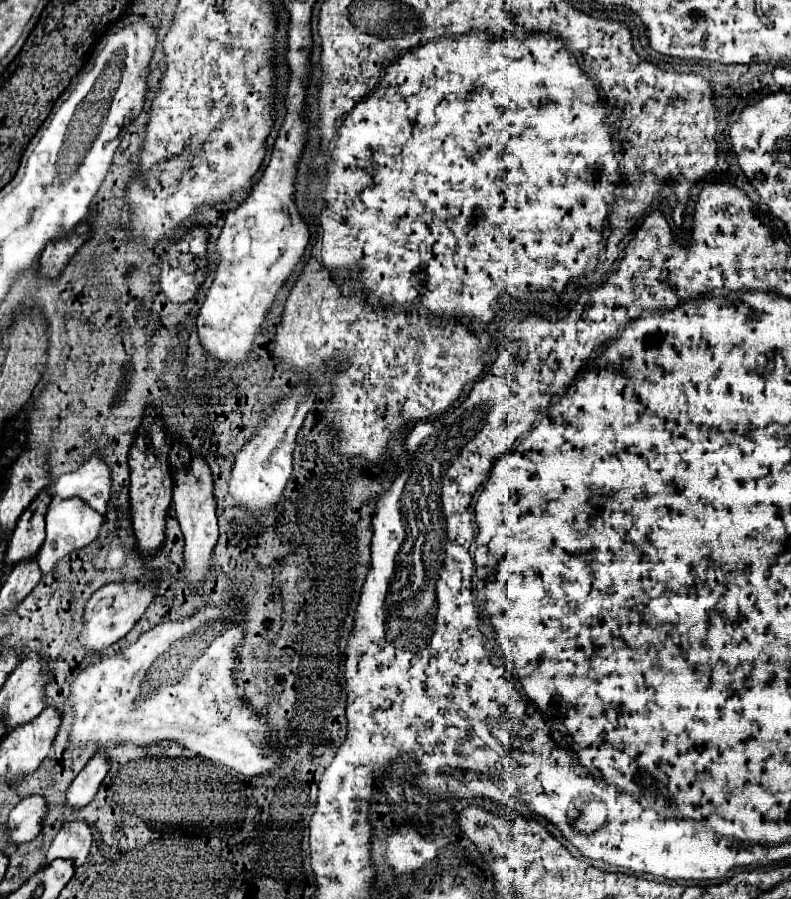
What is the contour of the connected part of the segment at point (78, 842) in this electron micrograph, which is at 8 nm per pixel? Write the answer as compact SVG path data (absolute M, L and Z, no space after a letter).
M85 820L65 822L47 852L45 864L49 864L53 858L69 858L75 862L75 866L83 866L91 848L91 840L91 828Z

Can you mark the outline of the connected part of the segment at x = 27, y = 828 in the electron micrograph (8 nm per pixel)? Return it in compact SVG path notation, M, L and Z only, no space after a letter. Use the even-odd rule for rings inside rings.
M29 796L21 800L9 814L7 836L15 844L23 844L33 840L43 826L47 814L47 800L43 796Z

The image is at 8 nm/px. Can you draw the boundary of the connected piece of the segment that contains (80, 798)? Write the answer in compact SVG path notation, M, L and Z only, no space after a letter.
M97 752L87 762L87 766L79 772L75 782L69 786L67 806L73 806L73 808L87 806L93 800L93 796L97 794L107 772L109 772L109 756L103 752Z

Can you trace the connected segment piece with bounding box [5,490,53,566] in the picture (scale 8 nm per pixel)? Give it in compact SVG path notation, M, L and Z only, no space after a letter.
M39 492L35 500L29 504L29 508L17 520L5 554L7 566L13 566L25 558L33 558L39 552L41 542L45 540L45 514L51 498L53 496L49 492Z

